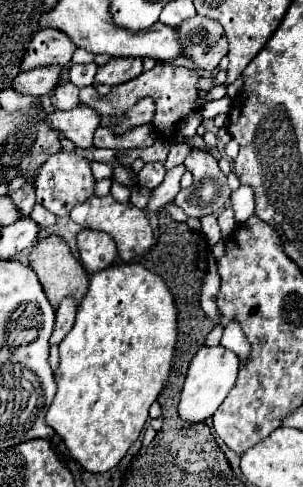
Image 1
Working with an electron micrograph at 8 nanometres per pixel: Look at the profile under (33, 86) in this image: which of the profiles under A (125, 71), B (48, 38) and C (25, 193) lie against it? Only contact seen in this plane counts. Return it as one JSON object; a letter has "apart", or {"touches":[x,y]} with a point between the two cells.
{"A":"apart","B":{"touches":[43,65]},"C":"apart"}

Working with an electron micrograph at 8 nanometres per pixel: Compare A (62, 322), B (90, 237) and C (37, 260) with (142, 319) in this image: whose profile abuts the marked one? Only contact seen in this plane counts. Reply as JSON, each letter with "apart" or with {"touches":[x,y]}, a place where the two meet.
{"A":{"touches":[72,324]},"B":{"touches":[101,269]},"C":{"touches":[86,290]}}

